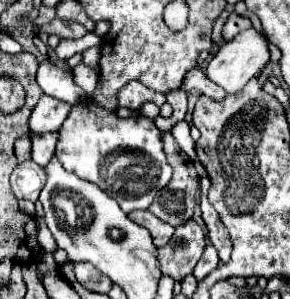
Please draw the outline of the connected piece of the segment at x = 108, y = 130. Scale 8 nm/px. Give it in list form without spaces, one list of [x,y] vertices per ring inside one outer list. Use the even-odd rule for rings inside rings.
[[[82,101],[72,107],[58,135],[56,157],[62,167],[110,193],[124,213],[148,209],[154,195],[172,177],[172,169],[162,147],[162,133],[148,117],[140,115],[122,119],[94,101]]]

